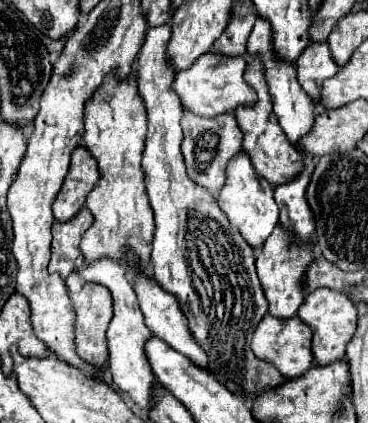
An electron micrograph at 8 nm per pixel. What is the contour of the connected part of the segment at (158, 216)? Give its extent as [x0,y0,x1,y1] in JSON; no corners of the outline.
[135,25,285,405]

